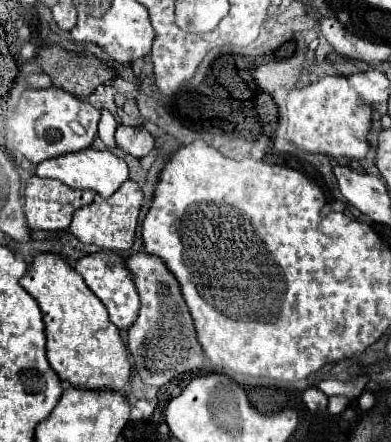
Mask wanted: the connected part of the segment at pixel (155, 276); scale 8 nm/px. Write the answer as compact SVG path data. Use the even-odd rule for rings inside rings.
M145 250L127 258L127 266L135 276L135 286L141 296L141 310L137 322L129 328L129 352L133 356L133 366L145 384L163 386L171 378L187 370L199 370L205 366L203 350L195 338L195 328L191 314L181 296L175 276L165 268L165 264L149 256Z

